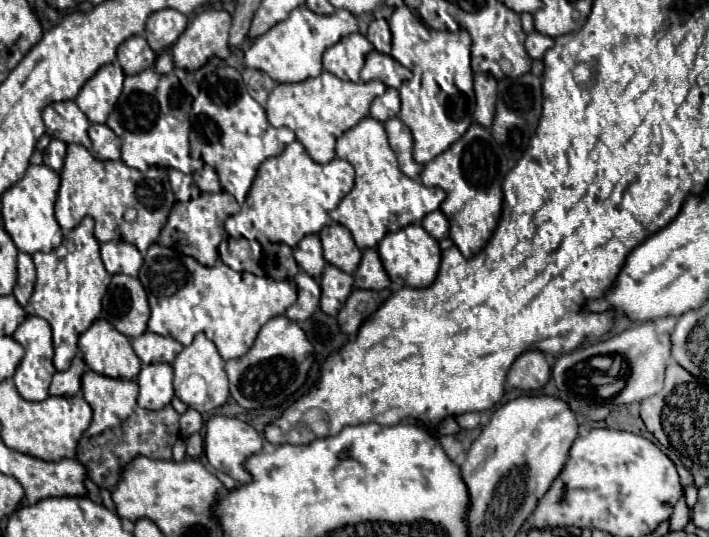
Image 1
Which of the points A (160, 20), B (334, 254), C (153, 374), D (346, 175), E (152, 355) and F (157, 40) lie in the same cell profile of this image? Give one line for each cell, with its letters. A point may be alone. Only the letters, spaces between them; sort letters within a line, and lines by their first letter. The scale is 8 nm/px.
A F
B
C
D
E

